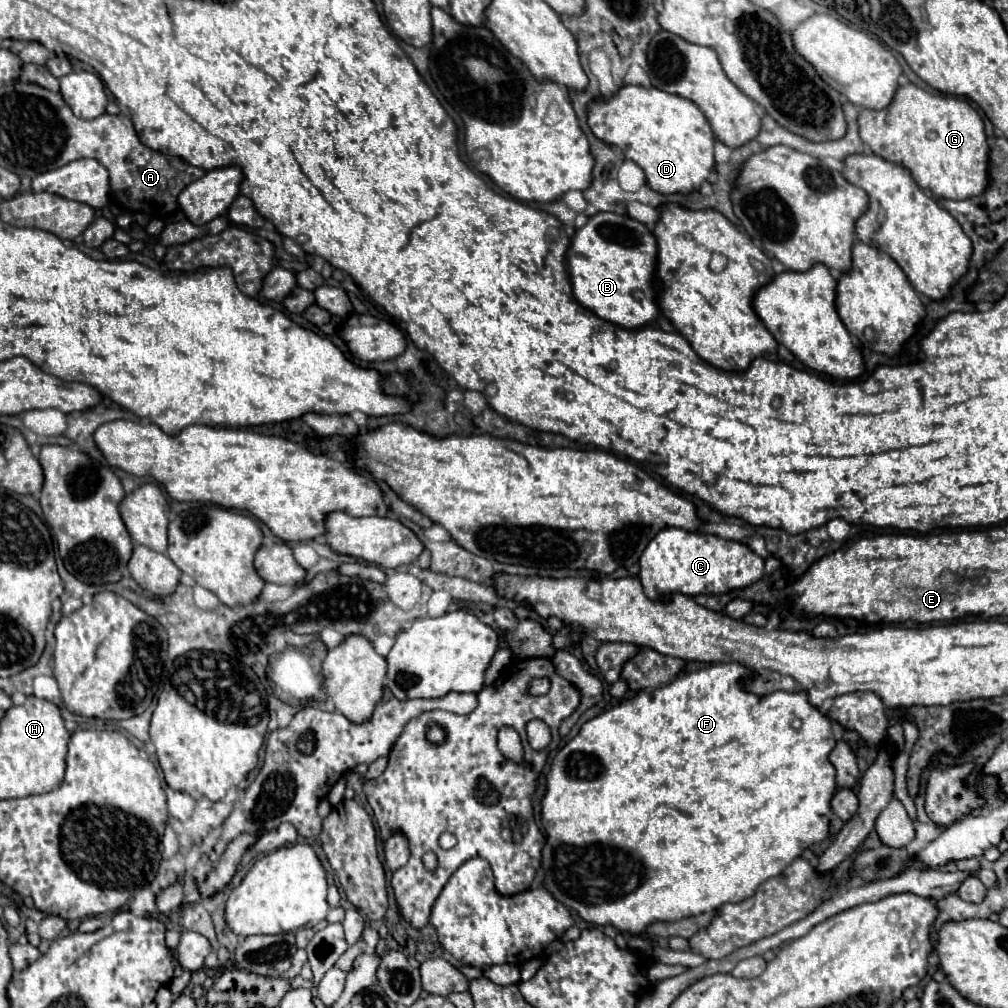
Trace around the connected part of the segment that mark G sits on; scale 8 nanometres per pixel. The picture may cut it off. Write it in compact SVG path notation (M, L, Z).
M908 83L898 87L894 101L886 109L864 109L858 117L858 125L860 137L872 149L872 153L906 167L922 189L930 189L934 195L944 199L968 199L970 195L982 195L982 187L986 187L986 155L990 155L990 147L986 141L984 123L968 101L957 96L930 93Z

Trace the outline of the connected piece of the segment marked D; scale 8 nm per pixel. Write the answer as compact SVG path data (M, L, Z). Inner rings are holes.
M624 85L614 97L594 101L588 109L588 125L592 133L598 135L598 139L606 141L608 145L618 145L626 159L638 163L646 173L648 185L662 195L672 195L672 193L688 195L692 191L698 191L700 185L708 181L708 175L716 165L714 161L716 137L704 113L692 101L678 95L670 95L654 87L646 89L638 85Z

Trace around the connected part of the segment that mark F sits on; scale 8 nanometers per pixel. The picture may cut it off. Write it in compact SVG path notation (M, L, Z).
M714 663L710 667L682 673L671 683L654 691L640 691L630 699L620 701L612 709L596 715L580 727L580 733L568 741L552 759L546 773L546 793L542 797L542 825L546 827L546 843L542 849L544 887L566 909L578 913L580 919L592 925L612 925L626 935L628 947L636 953L650 955L650 939L642 939L638 931L646 931L656 921L680 921L706 911L714 911L724 903L738 903L754 895L756 887L770 877L780 875L806 847L822 841L828 835L830 799L836 789L836 771L828 761L836 739L832 723L826 715L808 703L806 691L788 693L774 691L770 695L754 695L744 689L744 679L750 675L740 663Z

